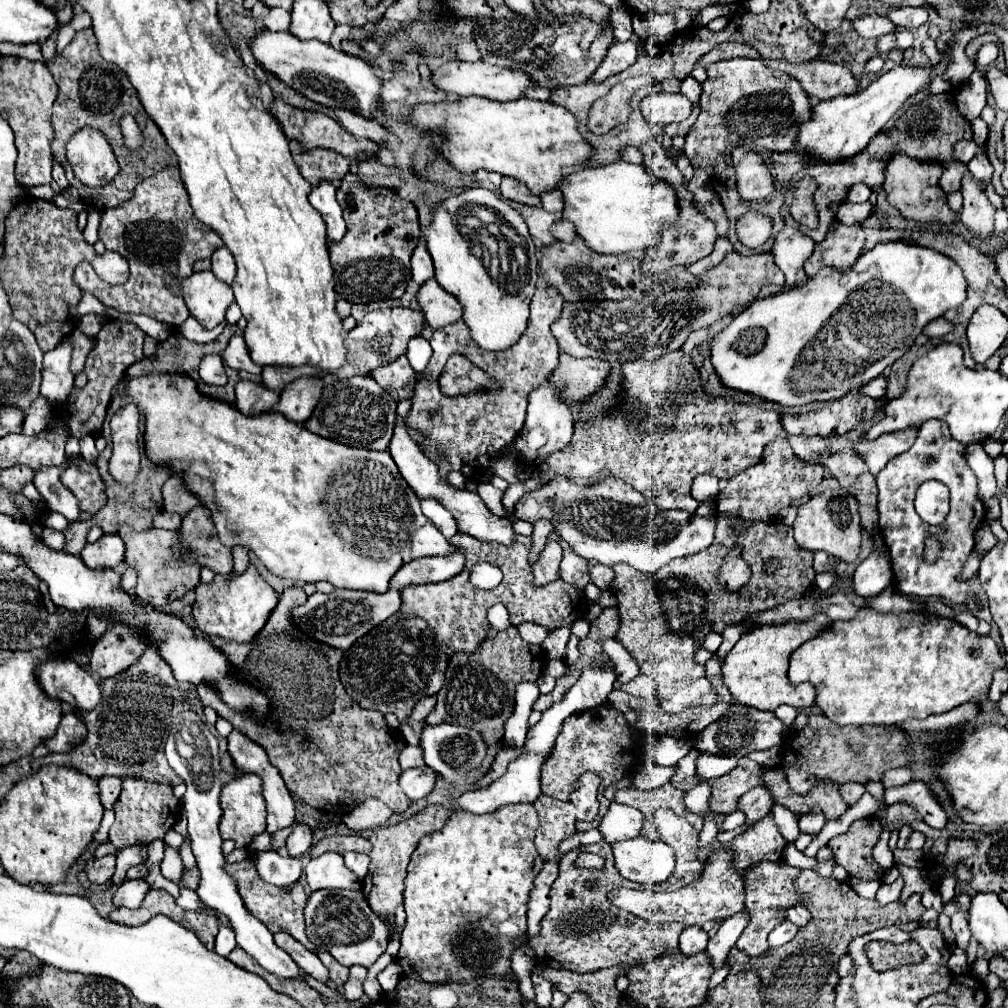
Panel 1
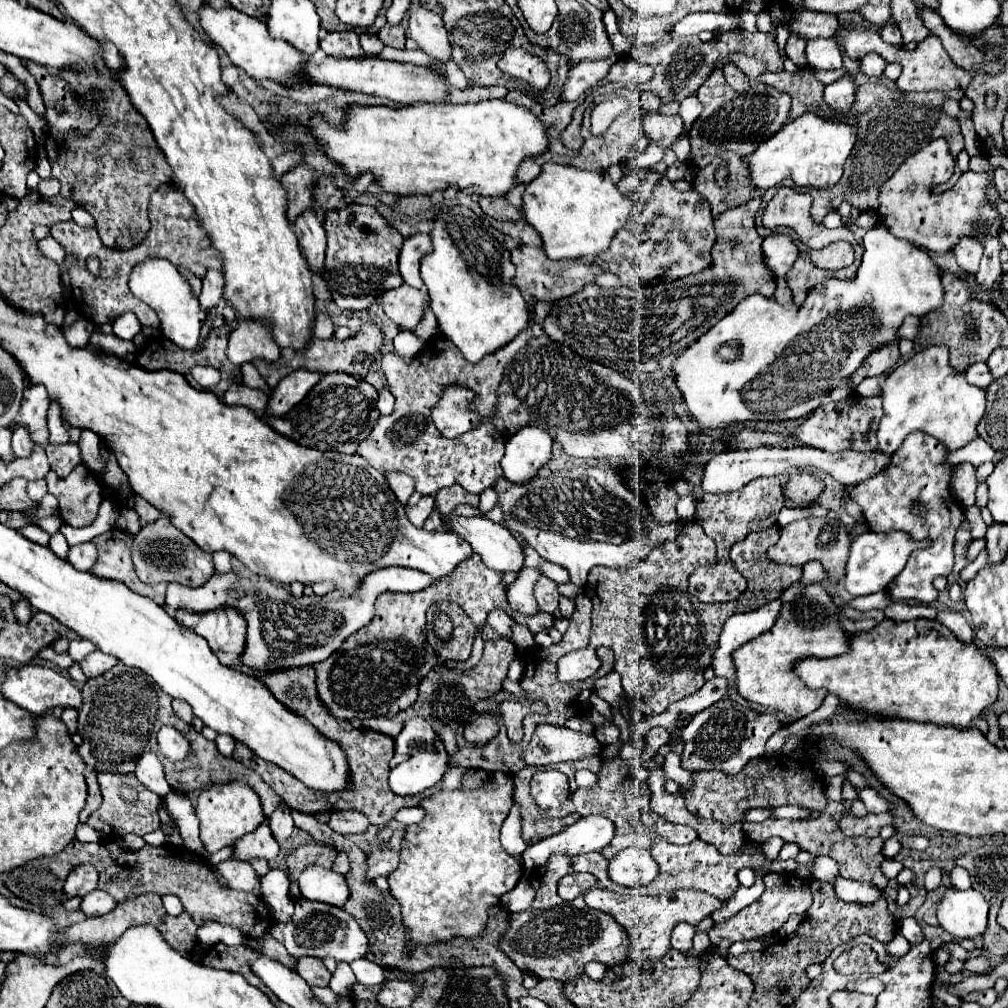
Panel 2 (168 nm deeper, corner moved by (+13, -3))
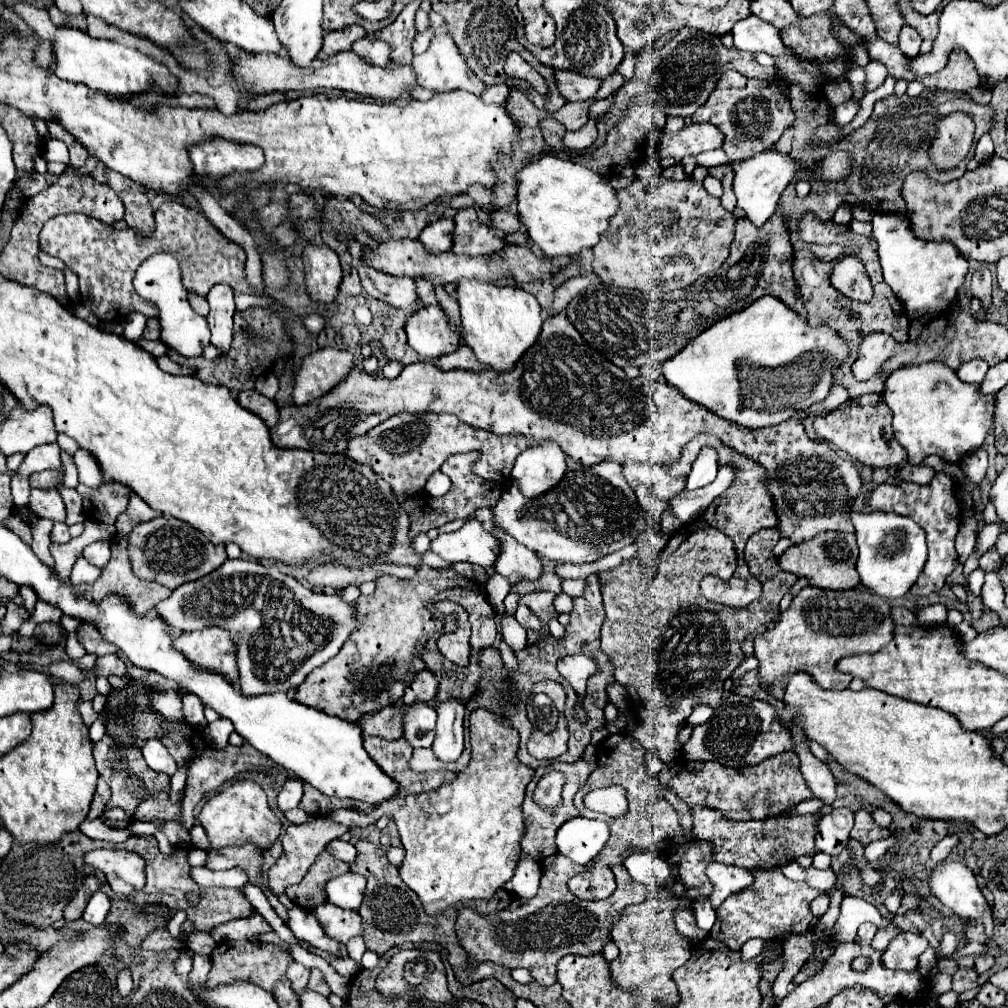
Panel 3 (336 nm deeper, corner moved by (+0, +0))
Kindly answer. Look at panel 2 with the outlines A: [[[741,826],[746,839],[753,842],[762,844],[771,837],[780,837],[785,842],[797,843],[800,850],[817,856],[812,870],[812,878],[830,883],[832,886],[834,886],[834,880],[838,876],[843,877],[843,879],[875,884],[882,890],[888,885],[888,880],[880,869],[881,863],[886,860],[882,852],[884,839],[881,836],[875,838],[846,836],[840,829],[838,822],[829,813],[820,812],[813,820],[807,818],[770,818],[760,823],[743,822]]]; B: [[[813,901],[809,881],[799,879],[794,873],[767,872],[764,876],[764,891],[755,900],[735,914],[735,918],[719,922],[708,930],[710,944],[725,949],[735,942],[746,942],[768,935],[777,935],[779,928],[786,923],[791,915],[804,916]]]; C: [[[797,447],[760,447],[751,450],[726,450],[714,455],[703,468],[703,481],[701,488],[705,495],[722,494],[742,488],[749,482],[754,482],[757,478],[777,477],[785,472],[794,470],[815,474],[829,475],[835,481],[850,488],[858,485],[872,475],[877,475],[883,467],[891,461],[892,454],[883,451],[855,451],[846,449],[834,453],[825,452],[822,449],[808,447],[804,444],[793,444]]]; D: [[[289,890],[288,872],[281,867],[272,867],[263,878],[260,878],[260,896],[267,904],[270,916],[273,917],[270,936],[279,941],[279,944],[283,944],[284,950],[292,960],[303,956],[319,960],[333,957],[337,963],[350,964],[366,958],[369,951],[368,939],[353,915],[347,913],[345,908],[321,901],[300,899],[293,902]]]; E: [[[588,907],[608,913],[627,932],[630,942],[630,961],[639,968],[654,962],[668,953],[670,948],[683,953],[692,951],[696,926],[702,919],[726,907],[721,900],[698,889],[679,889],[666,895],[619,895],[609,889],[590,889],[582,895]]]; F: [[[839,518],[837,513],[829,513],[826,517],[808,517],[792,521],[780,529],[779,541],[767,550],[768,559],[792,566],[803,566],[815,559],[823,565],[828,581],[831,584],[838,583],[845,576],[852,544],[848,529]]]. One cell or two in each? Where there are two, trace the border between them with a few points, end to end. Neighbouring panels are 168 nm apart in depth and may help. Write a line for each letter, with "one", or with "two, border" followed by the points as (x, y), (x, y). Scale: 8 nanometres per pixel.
A: two, border (817, 857), (825, 855), (832, 858), (838, 866), (840, 875)
B: one
C: one
D: two, border (294, 902), (293, 912), (289, 919), (273, 922)
E: two, border (695, 926), (687, 922), (679, 922), (670, 932), (669, 944), (671, 947)
F: one

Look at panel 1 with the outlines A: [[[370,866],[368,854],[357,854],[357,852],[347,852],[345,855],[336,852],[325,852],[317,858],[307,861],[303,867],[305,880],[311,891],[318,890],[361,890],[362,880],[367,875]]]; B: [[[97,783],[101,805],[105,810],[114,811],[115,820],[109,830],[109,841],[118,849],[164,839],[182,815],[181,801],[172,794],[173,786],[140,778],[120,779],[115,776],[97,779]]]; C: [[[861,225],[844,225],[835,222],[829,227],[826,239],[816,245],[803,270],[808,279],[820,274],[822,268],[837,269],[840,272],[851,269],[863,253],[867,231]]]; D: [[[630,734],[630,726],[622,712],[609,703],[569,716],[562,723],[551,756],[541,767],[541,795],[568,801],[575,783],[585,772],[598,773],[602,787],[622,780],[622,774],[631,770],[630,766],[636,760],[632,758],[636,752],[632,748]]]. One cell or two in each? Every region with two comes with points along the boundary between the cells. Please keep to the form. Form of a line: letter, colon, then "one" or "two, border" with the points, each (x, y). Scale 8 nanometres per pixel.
A: two, border (344, 856), (344, 864), (361, 880)
B: two, border (122, 779), (119, 796), (113, 803), (113, 809)
C: one
D: one

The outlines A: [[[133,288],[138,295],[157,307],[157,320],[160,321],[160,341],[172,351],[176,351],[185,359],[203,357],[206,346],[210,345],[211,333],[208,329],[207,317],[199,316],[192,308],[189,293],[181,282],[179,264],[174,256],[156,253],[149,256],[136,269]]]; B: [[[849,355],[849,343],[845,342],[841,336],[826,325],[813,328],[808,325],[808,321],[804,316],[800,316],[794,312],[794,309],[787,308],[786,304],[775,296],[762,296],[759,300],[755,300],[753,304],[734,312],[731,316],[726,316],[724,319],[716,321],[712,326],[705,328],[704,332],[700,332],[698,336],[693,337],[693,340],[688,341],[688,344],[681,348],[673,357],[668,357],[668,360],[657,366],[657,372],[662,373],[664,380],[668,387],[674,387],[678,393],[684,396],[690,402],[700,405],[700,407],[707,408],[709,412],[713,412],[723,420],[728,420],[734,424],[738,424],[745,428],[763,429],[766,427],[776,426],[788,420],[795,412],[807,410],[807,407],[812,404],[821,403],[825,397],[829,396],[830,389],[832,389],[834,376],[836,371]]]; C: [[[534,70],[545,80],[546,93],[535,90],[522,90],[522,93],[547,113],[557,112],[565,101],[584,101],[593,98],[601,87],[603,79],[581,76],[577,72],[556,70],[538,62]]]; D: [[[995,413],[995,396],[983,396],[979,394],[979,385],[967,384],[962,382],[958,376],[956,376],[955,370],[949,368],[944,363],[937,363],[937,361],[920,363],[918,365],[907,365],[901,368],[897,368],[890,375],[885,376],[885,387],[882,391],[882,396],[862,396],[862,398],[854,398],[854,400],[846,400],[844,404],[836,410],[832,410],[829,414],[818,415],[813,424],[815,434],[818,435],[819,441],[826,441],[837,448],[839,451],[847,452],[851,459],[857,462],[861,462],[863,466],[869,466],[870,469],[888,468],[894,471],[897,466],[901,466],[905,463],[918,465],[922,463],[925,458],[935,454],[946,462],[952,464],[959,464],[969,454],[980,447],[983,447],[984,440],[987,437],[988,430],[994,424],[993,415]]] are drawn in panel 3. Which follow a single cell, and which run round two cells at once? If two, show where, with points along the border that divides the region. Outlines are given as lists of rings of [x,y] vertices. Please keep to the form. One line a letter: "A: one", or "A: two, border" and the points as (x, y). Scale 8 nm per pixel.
A: one
B: one
C: two, border (554, 71), (552, 78), (556, 90), (564, 101)
D: two, border (882, 396), (881, 398), (891, 414), (893, 435), (895, 440), (905, 450), (907, 462)

